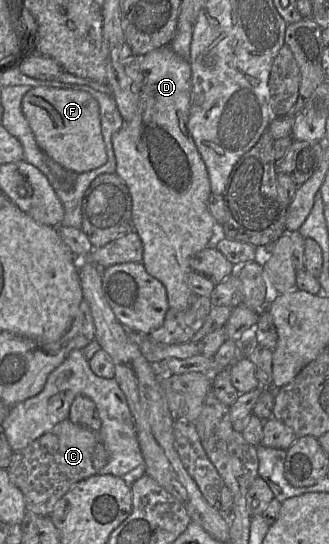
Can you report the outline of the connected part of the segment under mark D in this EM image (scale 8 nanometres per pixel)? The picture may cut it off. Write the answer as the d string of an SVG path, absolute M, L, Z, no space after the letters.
M165 45L141 57L141 68L144 82L136 114L112 137L116 174L125 182L132 196L134 231L143 243L142 263L146 271L165 286L170 308L185 310L195 296L187 283L187 276L192 271L190 258L208 247L220 224L209 211L211 186L208 171L187 128L192 91L189 61L177 55L170 45Z

